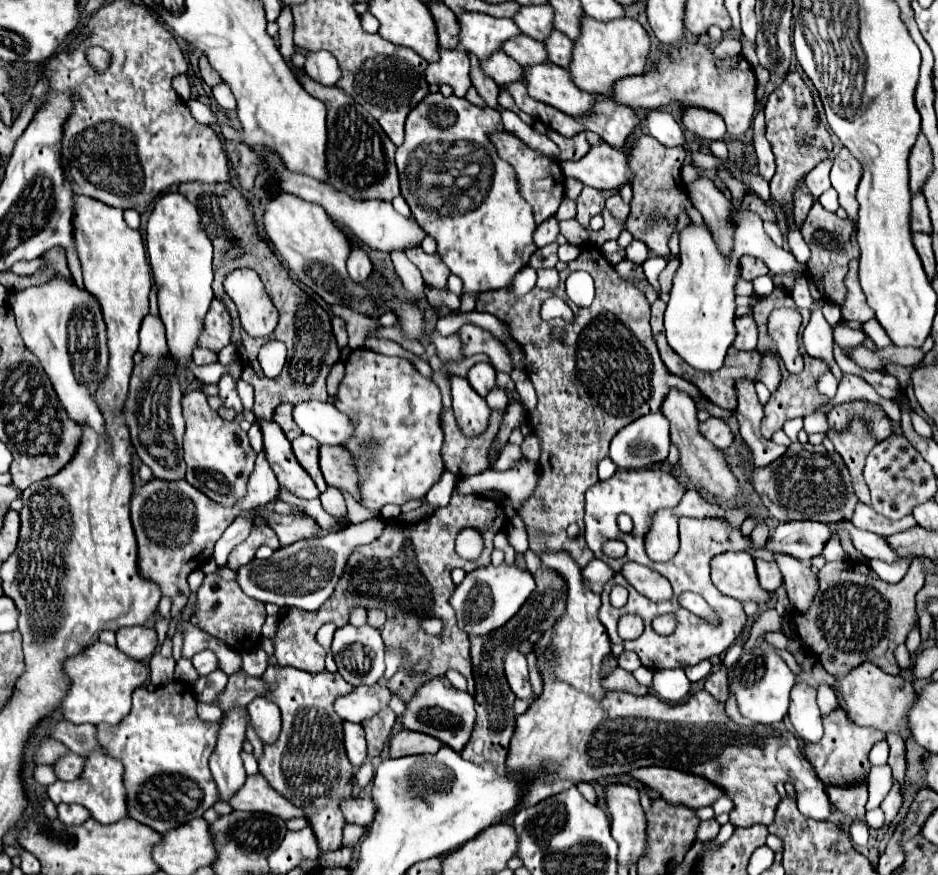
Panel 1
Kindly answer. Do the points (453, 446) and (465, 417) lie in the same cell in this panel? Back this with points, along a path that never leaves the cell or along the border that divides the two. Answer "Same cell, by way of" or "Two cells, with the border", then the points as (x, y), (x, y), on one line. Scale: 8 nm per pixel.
Two cells, with the border (451, 409), (463, 437), (471, 439), (481, 436), (489, 428), (489, 421), (493, 411)

